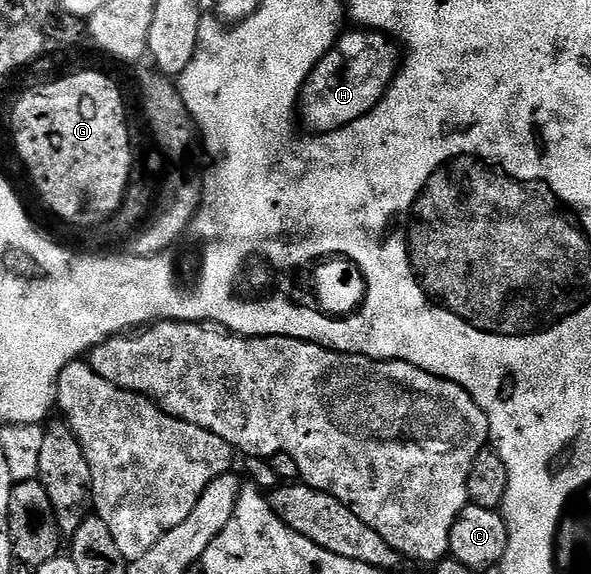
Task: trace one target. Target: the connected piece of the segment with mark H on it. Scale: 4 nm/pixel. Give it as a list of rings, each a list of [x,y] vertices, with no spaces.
[[[364,27],[354,30],[354,33],[345,31],[338,36],[332,49],[323,55],[301,89],[299,121],[310,134],[339,131],[370,113],[381,102],[397,75],[403,60],[398,42],[380,31]]]

